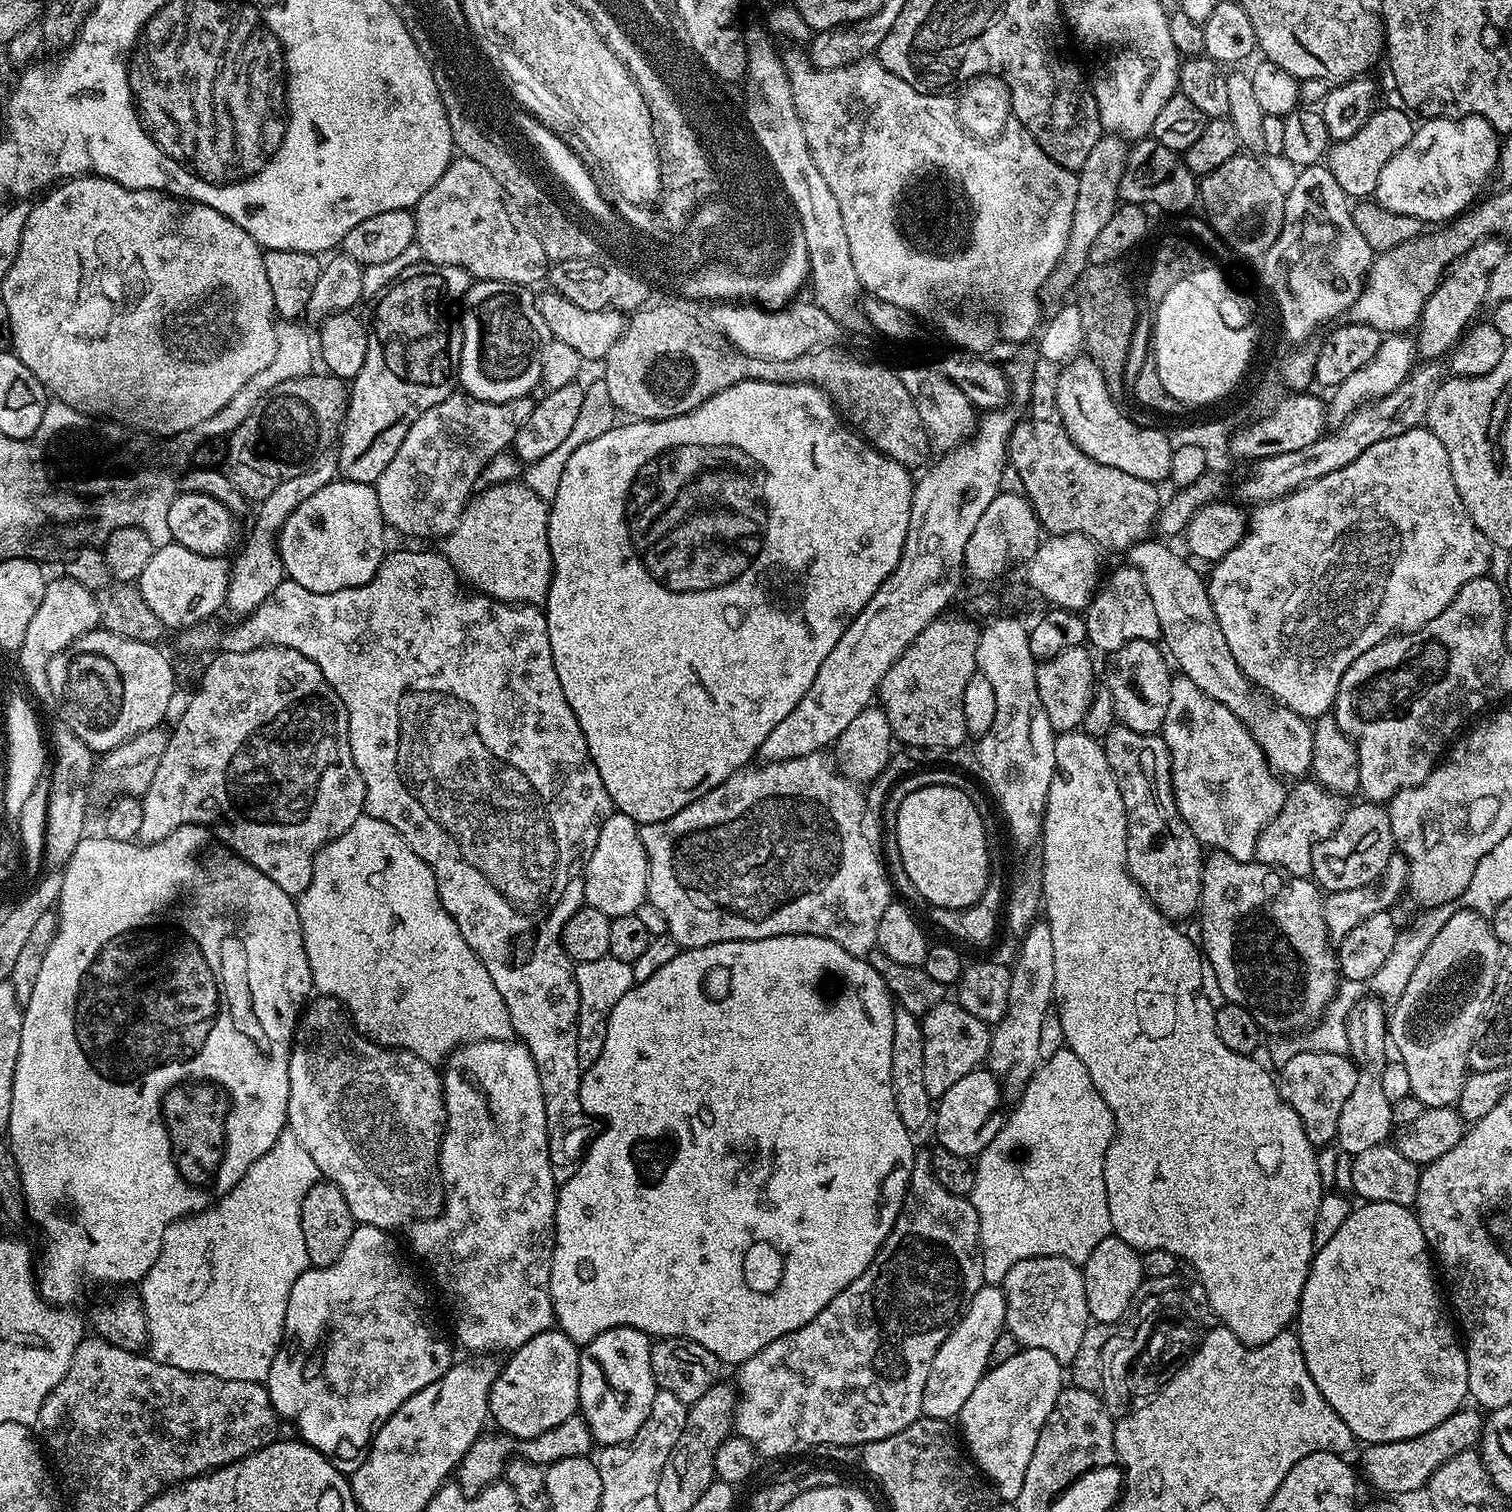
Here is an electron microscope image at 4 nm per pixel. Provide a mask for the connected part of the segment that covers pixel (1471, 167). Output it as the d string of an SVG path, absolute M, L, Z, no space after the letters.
M1437 116L1421 124L1424 125L1413 131L1410 142L1382 166L1374 200L1394 214L1406 214L1427 223L1429 220L1436 226L1461 215L1481 195L1484 179L1495 173L1502 140L1481 116Z

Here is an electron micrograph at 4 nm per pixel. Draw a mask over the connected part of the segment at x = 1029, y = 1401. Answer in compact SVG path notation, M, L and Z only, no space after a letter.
M1021 1347L1006 1362L988 1368L958 1415L967 1455L1004 1500L1014 1502L1022 1491L1038 1434L1062 1391L1060 1372L1062 1366L1050 1350Z

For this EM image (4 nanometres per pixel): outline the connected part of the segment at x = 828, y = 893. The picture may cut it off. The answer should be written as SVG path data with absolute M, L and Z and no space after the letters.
M823 751L811 752L800 758L789 760L770 760L757 763L755 766L739 768L722 786L714 786L702 798L690 802L674 818L666 818L662 822L650 822L640 825L642 846L648 855L648 899L649 905L656 907L658 915L664 919L667 935L676 941L681 949L701 948L718 942L731 940L761 940L775 936L817 936L830 938L830 942L838 942L842 950L855 956L867 957L876 947L878 938L878 922L882 922L882 914L886 906L894 902L892 884L888 881L888 872L884 869L884 860L880 857L880 844L868 833L864 823L868 820L868 800L859 783L841 776L831 755Z

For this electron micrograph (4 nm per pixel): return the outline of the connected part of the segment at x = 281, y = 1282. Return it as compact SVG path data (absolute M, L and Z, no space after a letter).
M287 1130L280 1135L278 1142L274 1142L274 1146L270 1146L270 1150L266 1150L262 1155L257 1156L256 1161L247 1165L243 1171L244 1177L217 1204L215 1201L204 1211L193 1212L192 1215L178 1219L168 1227L162 1238L162 1250L158 1254L154 1266L150 1266L150 1270L138 1285L138 1295L144 1307L148 1340L150 1347L152 1346L150 1355L153 1360L162 1362L166 1366L174 1366L178 1370L201 1372L227 1380L241 1380L242 1382L259 1384L267 1381L272 1359L278 1354L280 1344L284 1340L286 1302L290 1298L290 1290L296 1279L310 1266L305 1239L302 1236L300 1215L302 1214L303 1199L306 1198L307 1192L321 1179L321 1175L318 1166L314 1166L314 1158L310 1158L310 1154L306 1154L306 1150L302 1150L302 1142L298 1142L298 1138L294 1138L294 1134Z

